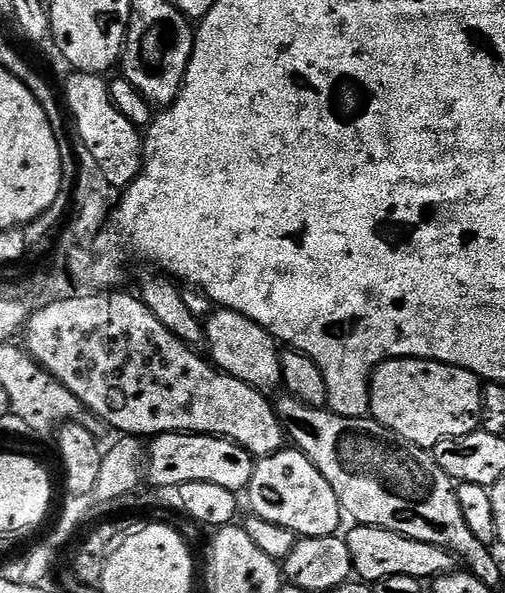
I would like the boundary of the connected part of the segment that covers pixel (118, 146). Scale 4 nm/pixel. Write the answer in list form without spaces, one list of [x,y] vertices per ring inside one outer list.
[[[73,72],[64,81],[64,107],[73,115],[75,135],[83,138],[87,150],[91,150],[91,158],[99,166],[101,176],[110,189],[124,190],[141,172],[141,157],[143,155],[143,136],[115,106],[109,93],[109,86],[104,75],[96,76],[90,72]]]

